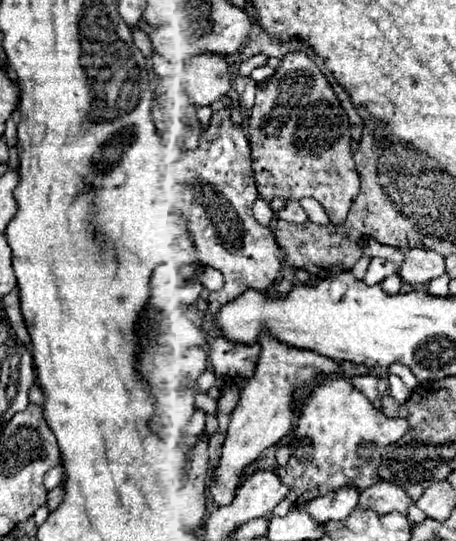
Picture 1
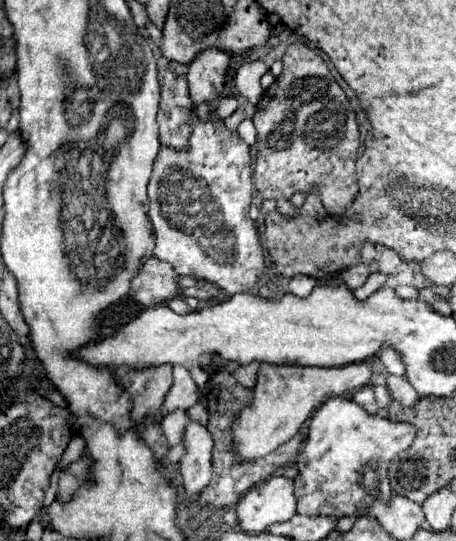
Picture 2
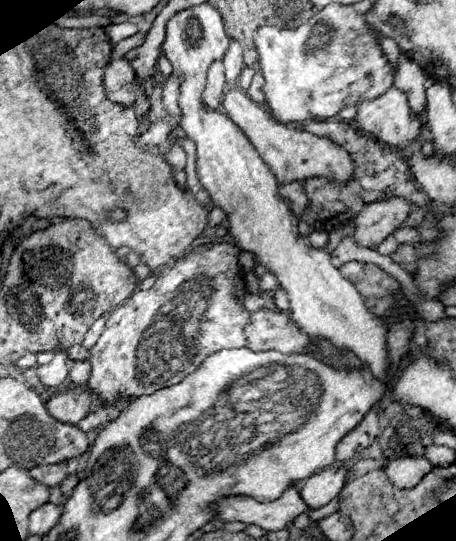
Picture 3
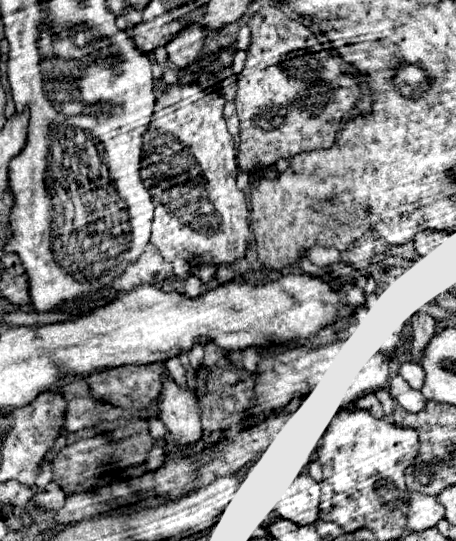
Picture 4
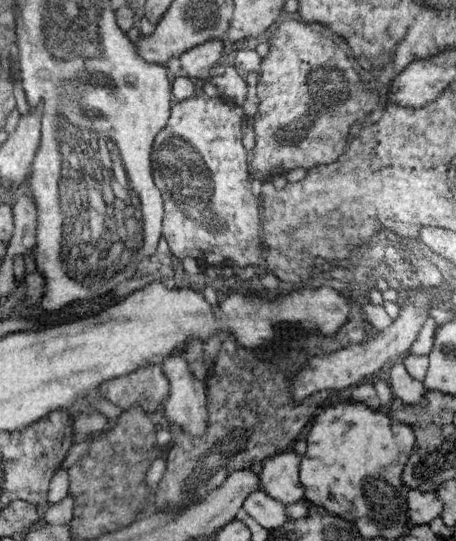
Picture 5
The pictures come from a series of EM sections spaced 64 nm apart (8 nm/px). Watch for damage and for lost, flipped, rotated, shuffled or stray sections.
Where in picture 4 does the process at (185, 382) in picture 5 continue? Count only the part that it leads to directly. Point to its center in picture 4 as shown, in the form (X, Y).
(178, 408)

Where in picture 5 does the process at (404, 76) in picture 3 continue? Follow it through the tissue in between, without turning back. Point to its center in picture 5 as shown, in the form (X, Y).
(264, 509)

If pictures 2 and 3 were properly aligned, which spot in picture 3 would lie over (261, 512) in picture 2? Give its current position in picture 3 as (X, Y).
(406, 126)

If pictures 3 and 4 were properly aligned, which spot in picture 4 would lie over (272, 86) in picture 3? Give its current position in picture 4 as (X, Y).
(366, 421)

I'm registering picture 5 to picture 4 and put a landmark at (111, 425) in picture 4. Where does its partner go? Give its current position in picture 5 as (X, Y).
(119, 435)

